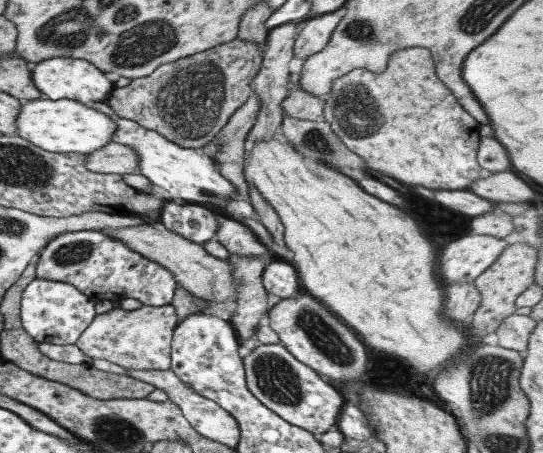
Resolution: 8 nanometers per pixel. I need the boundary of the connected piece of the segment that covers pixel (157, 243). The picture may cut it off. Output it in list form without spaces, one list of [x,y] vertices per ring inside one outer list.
[[[136,223],[132,227],[106,227],[100,230],[108,237],[120,240],[128,246],[130,251],[138,253],[142,258],[148,259],[167,269],[179,287],[191,293],[194,297],[209,301],[237,300],[237,283],[233,278],[233,267],[205,253],[201,244],[187,240],[177,233],[167,230],[164,226],[148,223]]]

